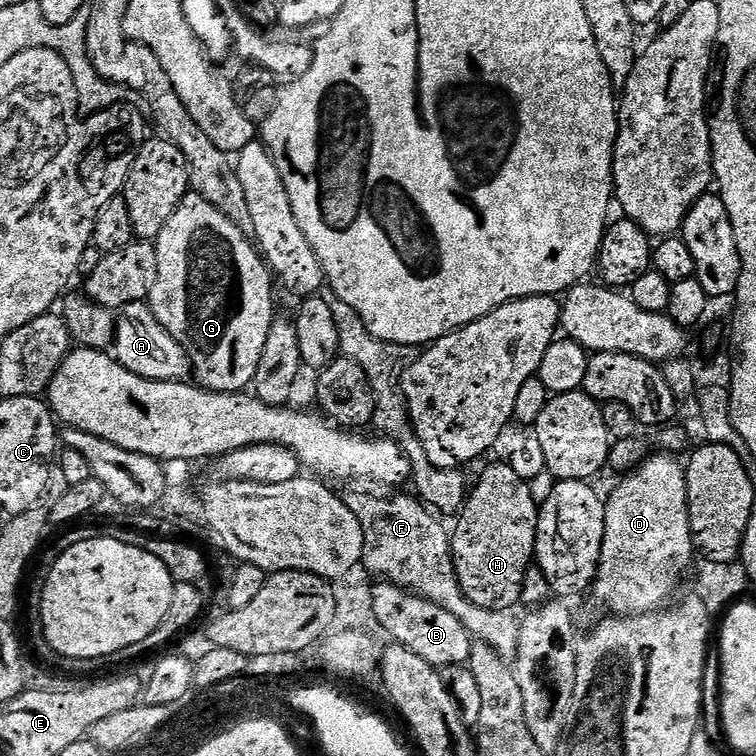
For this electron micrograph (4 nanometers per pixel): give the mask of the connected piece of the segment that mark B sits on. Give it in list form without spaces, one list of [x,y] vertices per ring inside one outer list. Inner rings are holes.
[[[377,583],[372,593],[377,625],[381,629],[384,627],[389,641],[406,646],[406,650],[418,654],[418,658],[426,658],[426,662],[430,662],[438,670],[459,664],[467,665],[474,638],[466,630],[466,626],[462,626],[462,622],[454,618],[454,614],[450,614],[450,610],[442,610],[442,606],[423,600],[397,584]]]

